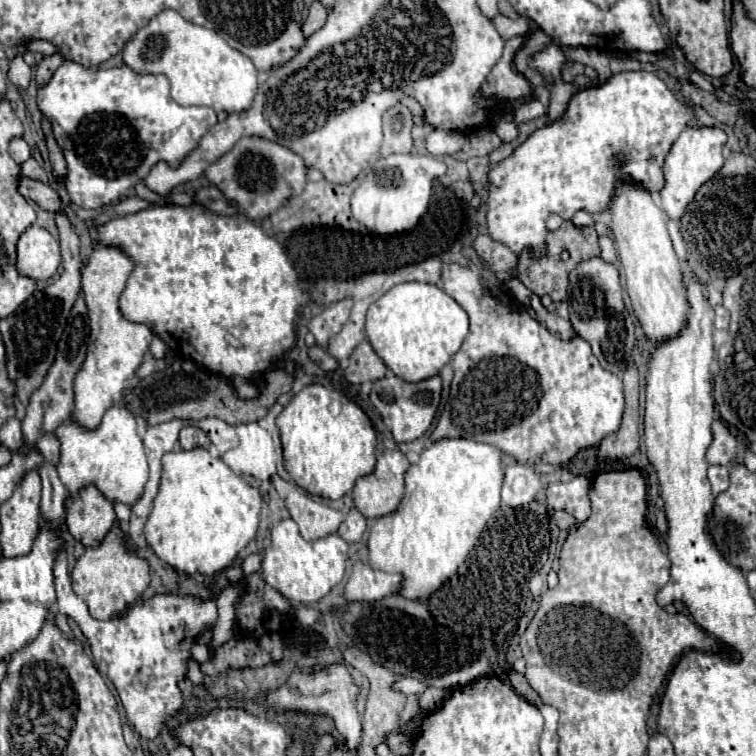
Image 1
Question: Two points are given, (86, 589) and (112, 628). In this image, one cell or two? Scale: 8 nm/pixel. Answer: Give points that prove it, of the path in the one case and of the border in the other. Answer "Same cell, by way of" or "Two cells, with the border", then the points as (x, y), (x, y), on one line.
Two cells, with the border (70, 572), (73, 591), (85, 601), (90, 614), (95, 619), (112, 619), (116, 614), (125, 612), (127, 605), (141, 601)

